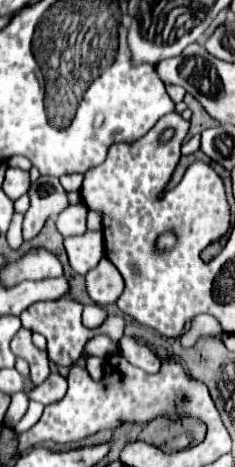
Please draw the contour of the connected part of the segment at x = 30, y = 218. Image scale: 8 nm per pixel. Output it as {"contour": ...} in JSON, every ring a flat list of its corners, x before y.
{"contour":[[40,176,36,182,32,182,30,190,30,208,24,214,24,226,22,236,24,240,34,238,50,214,58,214,62,206,68,206,66,192,56,176]]}

